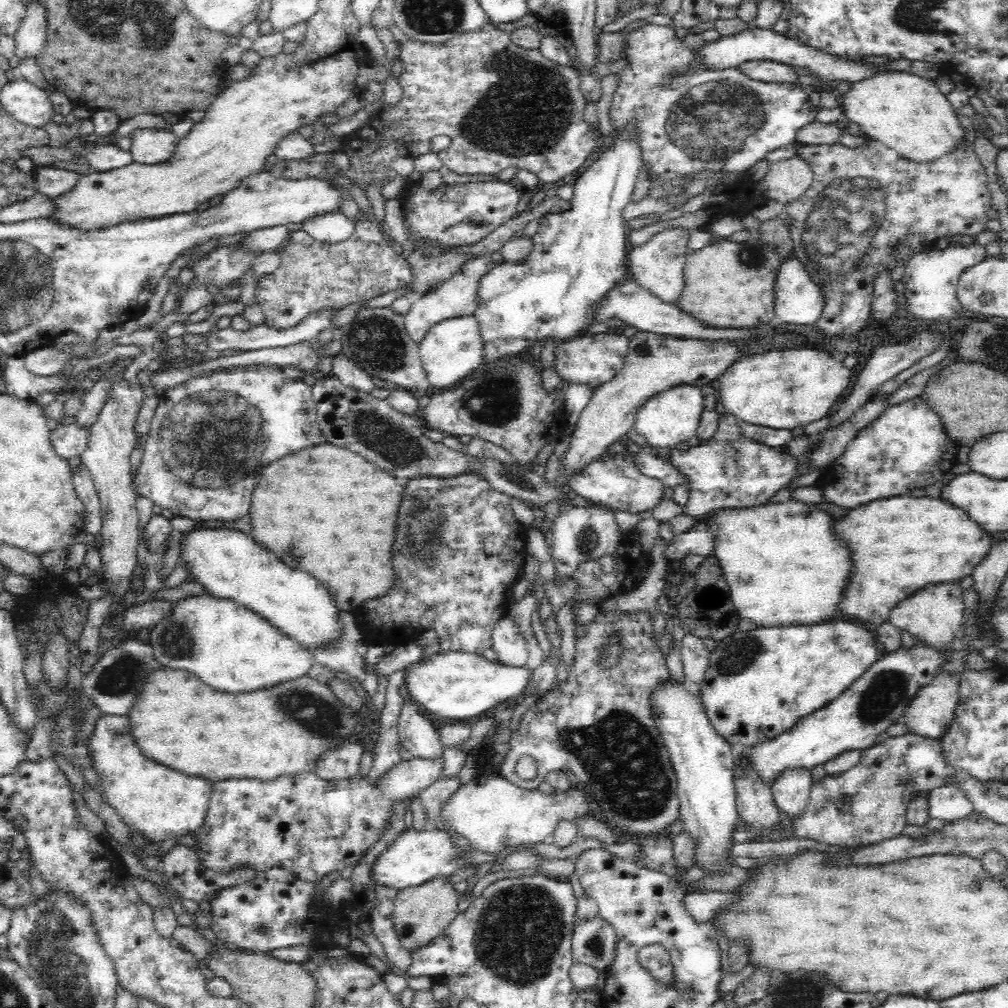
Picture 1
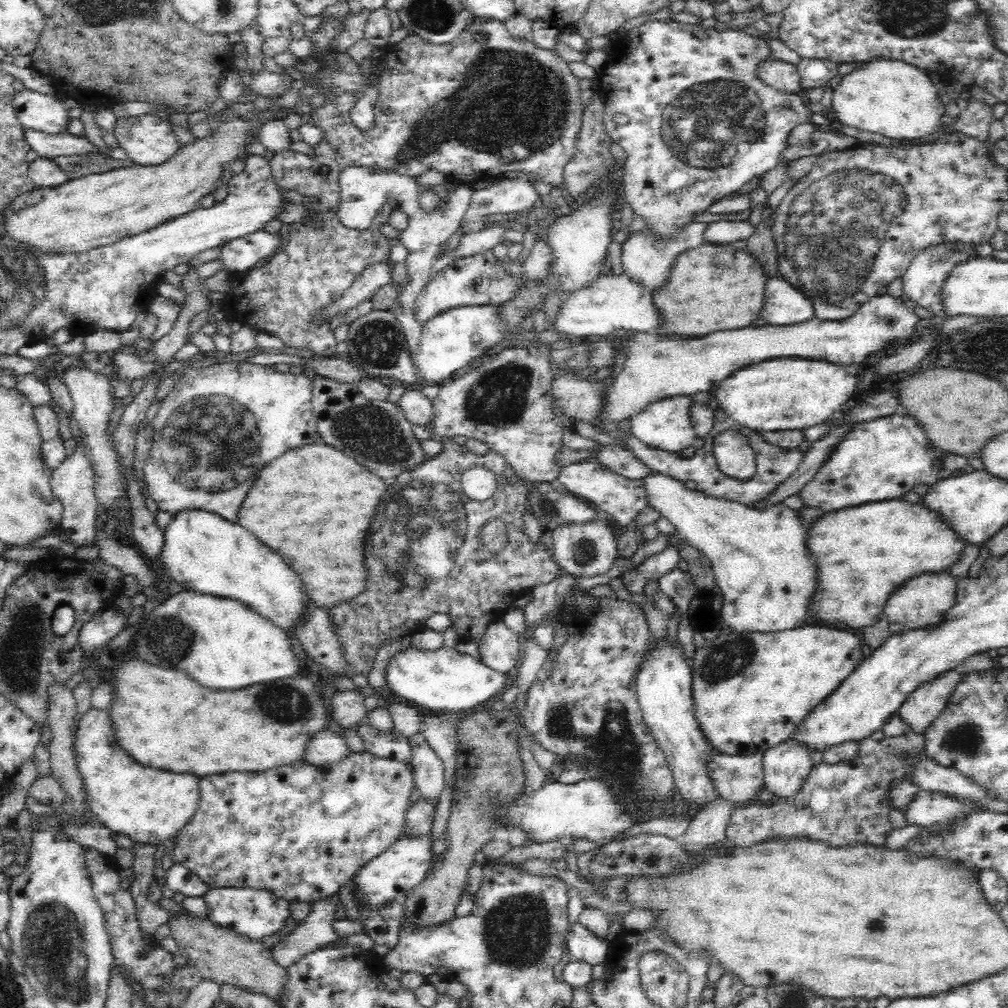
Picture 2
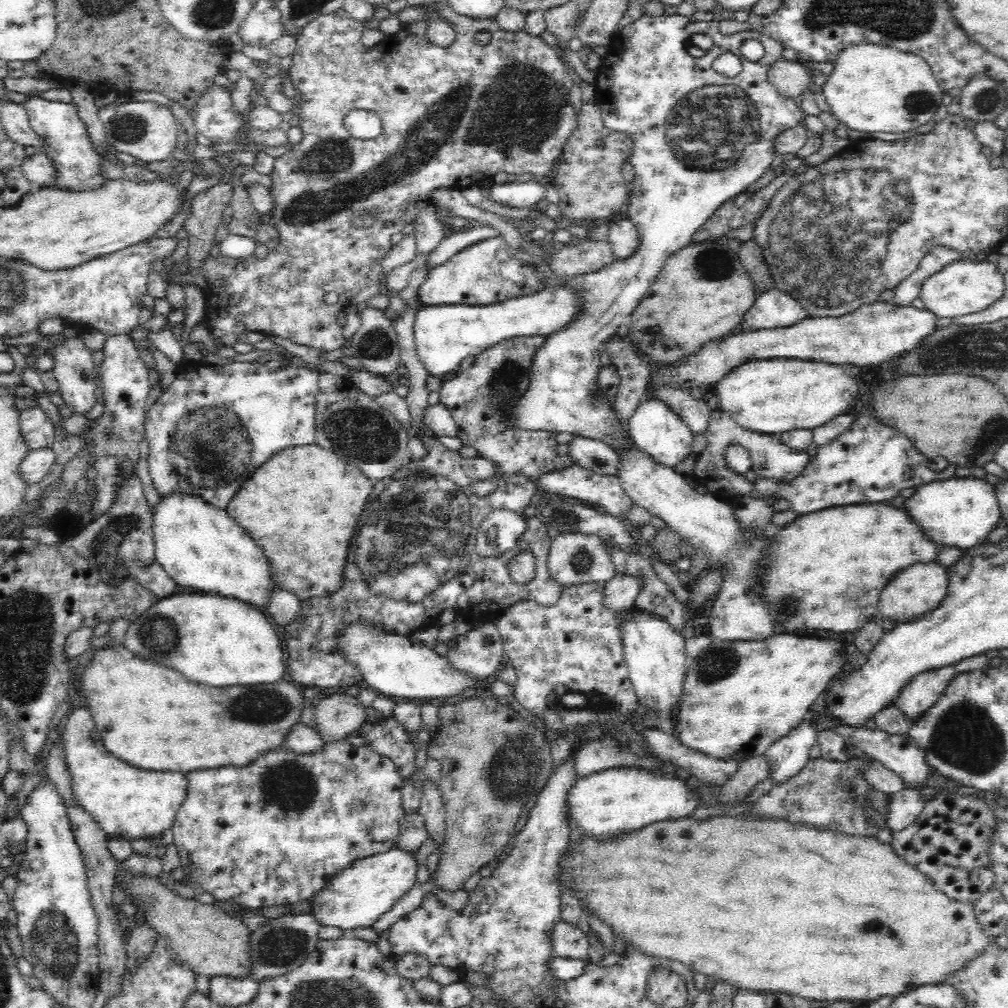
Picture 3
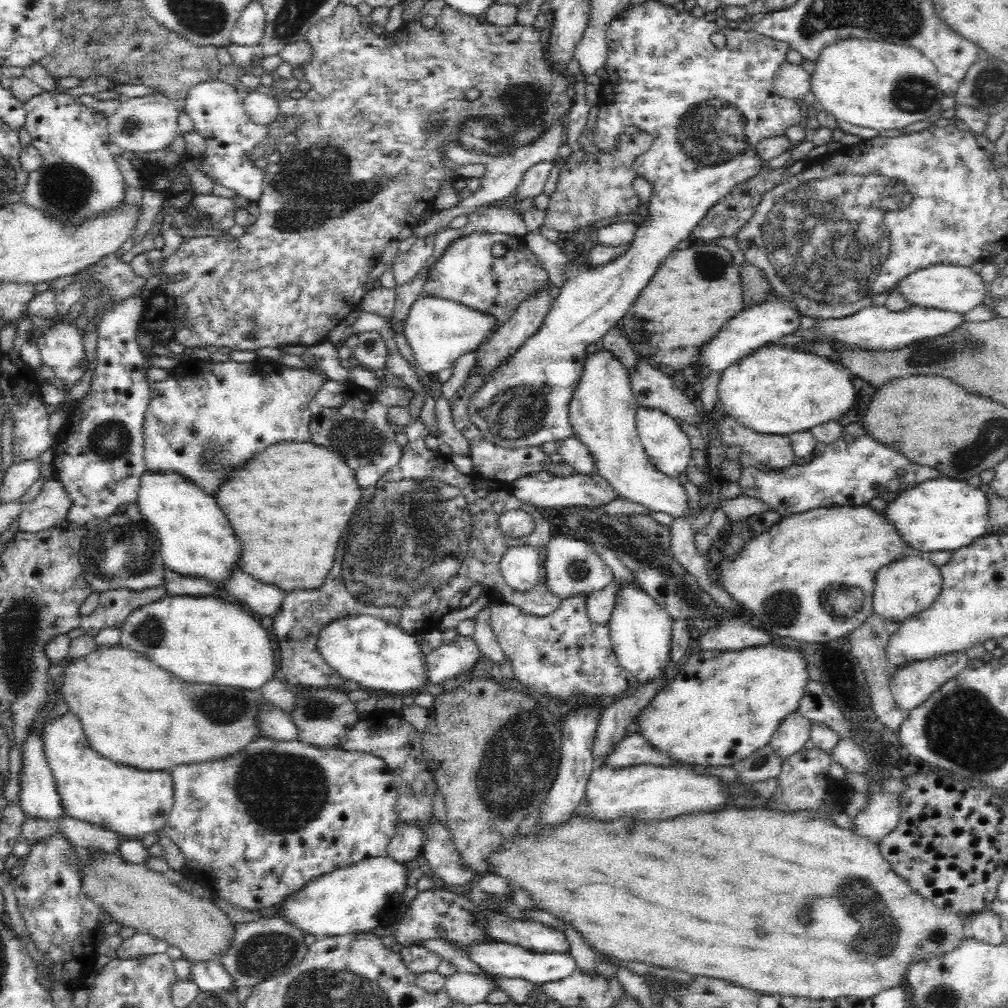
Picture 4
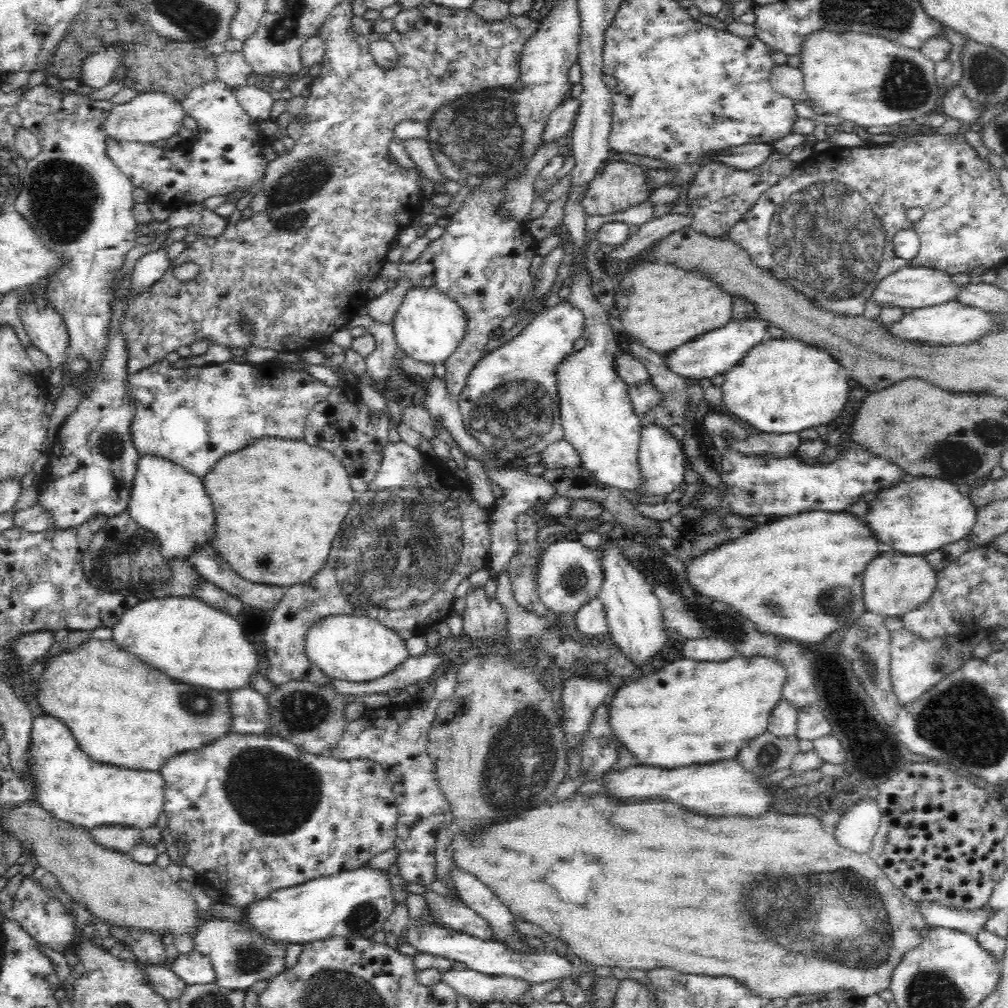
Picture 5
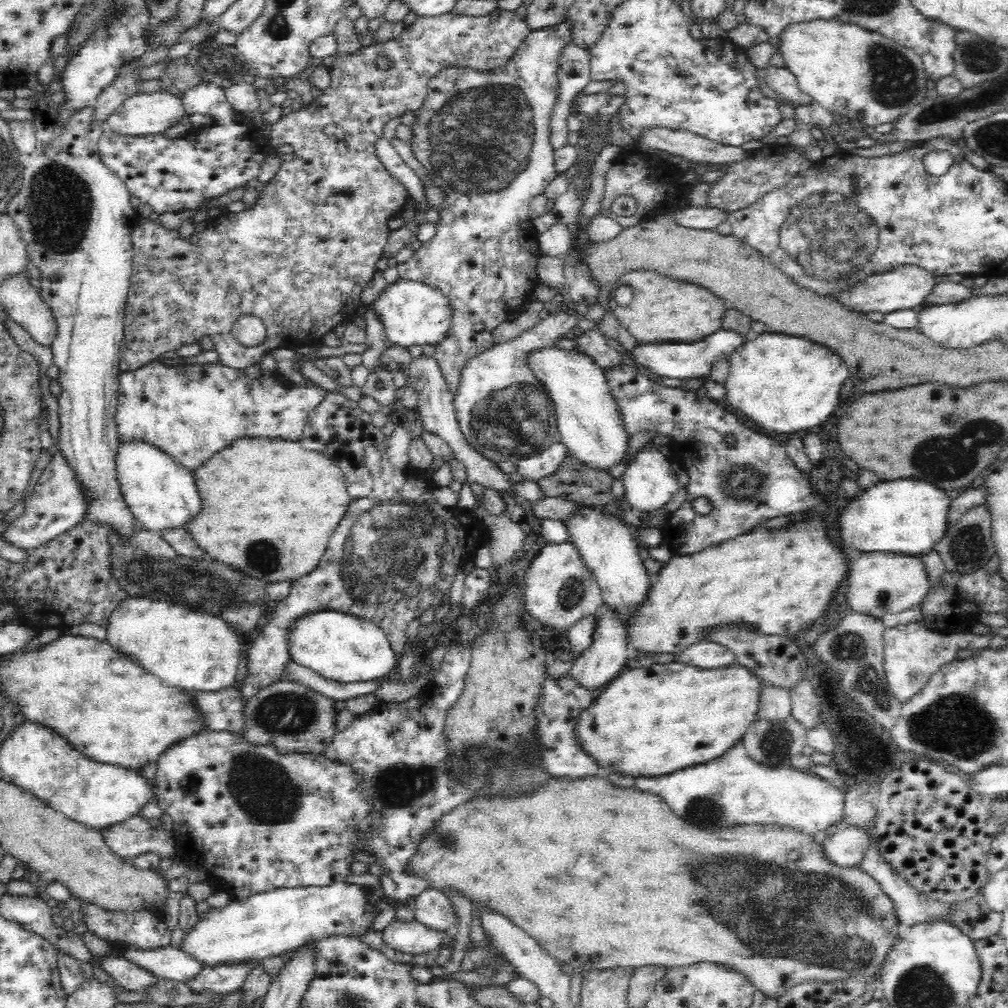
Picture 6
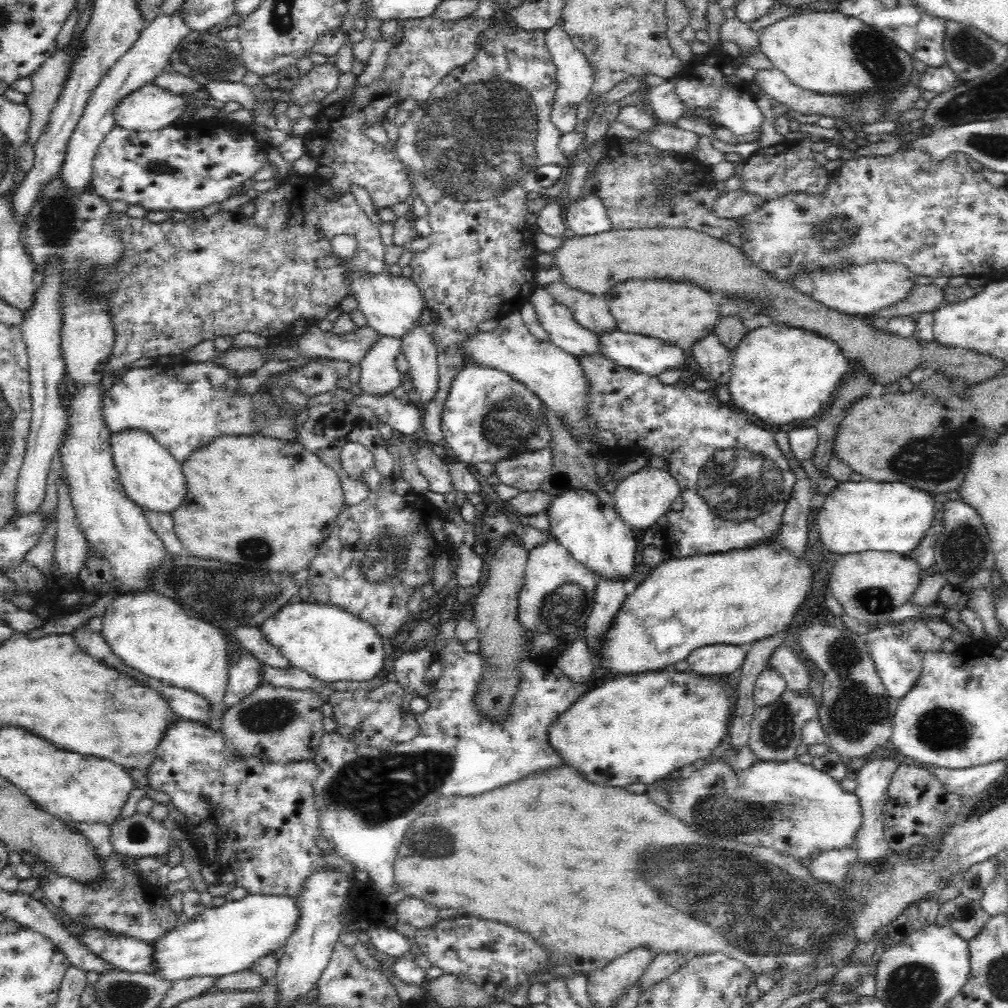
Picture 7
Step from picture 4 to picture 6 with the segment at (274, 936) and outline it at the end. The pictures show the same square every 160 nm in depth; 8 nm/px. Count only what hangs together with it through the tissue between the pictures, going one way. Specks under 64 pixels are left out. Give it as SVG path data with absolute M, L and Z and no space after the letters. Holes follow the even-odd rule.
M260 959L221 962L212 966L206 965L194 980L186 983L196 993L206 989L221 995L228 995L239 990L248 978L248 974L254 968L260 968L260 966Z

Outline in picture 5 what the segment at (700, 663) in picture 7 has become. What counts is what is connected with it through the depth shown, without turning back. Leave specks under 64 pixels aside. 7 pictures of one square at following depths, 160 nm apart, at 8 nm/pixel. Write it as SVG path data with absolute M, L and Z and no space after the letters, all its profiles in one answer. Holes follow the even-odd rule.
M710 637L682 641L678 657L696 659L702 662L722 662L738 654L738 649L731 642L718 637Z

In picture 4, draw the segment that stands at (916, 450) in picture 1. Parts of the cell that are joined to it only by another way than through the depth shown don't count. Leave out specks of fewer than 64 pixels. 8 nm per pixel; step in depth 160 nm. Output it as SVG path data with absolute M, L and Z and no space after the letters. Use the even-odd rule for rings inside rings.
M862 420L843 426L839 437L825 446L823 454L818 455L811 461L795 463L791 468L784 470L774 470L774 472L764 472L748 466L742 467L742 473L738 485L741 494L758 497L768 503L772 510L780 513L783 517L804 513L807 510L819 509L820 507L830 508L831 506L862 506L868 504L874 498L882 498L886 492L904 492L910 490L912 486L922 484L924 480L932 478L942 478L940 470L932 466L922 466L910 462L902 452L892 450L890 446L874 440L866 428L862 426Z

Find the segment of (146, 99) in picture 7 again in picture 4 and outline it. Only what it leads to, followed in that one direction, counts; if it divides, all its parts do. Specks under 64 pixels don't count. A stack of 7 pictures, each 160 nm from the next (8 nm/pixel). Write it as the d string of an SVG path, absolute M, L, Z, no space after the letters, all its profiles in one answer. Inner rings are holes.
M155 93L131 99L121 99L118 110L107 118L108 138L114 150L124 149L128 152L158 152L166 148L180 134L177 118L180 104L170 100L167 94Z

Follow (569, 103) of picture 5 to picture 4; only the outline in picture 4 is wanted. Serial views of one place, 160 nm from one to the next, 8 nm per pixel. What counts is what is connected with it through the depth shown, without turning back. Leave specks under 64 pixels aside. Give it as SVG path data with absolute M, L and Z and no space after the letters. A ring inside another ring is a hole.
M555 123L550 126L548 130L544 130L544 134L542 134L536 142L532 142L530 146L524 146L524 148L516 150L514 154L510 154L510 156L507 157L498 157L493 156L491 153L476 152L461 144L448 146L448 148L446 148L446 156L454 163L458 165L481 163L485 166L484 176L480 178L481 186L472 196L462 199L462 202L460 202L458 206L450 208L450 210L436 211L436 214L434 214L426 224L420 224L420 226L416 226L416 228L412 227L412 237L422 239L425 238L425 236L430 236L430 234L438 234L438 229L443 230L448 228L448 224L452 222L453 219L462 215L468 216L474 213L478 207L484 207L486 204L503 200L506 197L510 198L512 191L516 190L518 184L520 184L521 178L532 166L542 162L551 162L557 158L560 153L558 148L560 148L564 142L565 134L565 127L560 125L560 123Z

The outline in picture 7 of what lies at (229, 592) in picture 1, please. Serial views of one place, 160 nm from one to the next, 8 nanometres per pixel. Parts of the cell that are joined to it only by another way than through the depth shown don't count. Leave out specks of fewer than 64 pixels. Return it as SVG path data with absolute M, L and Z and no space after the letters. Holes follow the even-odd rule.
M136 429L112 434L111 449L113 464L126 494L145 514L170 515L184 504L187 486L182 466L151 434Z

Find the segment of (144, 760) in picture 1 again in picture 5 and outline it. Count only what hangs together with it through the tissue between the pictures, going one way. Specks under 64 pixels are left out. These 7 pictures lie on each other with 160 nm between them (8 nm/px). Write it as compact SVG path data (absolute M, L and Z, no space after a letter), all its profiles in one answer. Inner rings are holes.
M43 715L35 718L32 725L31 752L36 765L34 773L38 783L38 797L44 811L52 814L57 820L86 829L112 825L144 830L144 828L156 826L156 821L164 812L164 777L160 771L134 770L88 758L88 754L79 748L70 728L64 722L60 722L60 718Z

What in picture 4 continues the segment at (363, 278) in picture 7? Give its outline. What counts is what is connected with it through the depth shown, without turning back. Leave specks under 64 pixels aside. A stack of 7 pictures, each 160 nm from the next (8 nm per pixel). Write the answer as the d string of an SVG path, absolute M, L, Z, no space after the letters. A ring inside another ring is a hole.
M421 294L410 308L403 325L408 345L420 369L435 376L440 370L453 368L460 356L474 352L488 336L492 337L497 332L500 323L496 315L474 310L462 303Z

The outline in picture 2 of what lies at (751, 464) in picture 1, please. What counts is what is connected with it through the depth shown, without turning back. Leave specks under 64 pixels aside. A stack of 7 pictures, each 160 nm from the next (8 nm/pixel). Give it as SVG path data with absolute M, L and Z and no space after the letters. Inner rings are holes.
M720 408L714 411L714 420L713 429L704 437L703 447L696 449L696 454L694 454L692 458L683 458L679 453L654 448L642 442L640 439L637 439L631 433L622 433L620 429L606 433L610 434L610 436L619 436L620 440L622 440L623 448L634 451L634 454L638 455L640 460L649 468L652 468L655 473L662 474L668 478L674 478L682 483L685 483L687 480L692 480L692 482L696 482L695 491L704 496L732 502L741 502L749 507L755 507L759 505L760 502L765 502L771 496L772 490L776 490L777 486L780 486L782 482L798 470L798 466L800 466L800 461L803 457L803 453L799 448L792 450L783 449L764 442L757 431L742 426ZM727 430L734 430L746 436L749 445L752 447L757 470L754 476L748 480L743 481L728 477L726 474L723 474L717 466L715 454L713 453L713 440L716 435L721 432L726 432Z

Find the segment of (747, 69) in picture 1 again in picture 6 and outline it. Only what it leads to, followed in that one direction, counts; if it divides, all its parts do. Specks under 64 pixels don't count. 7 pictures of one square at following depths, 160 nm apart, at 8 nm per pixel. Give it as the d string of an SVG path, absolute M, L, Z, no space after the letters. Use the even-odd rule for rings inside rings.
M770 65L765 69L764 80L784 100L804 105L812 102L811 98L800 89L796 75L786 67Z

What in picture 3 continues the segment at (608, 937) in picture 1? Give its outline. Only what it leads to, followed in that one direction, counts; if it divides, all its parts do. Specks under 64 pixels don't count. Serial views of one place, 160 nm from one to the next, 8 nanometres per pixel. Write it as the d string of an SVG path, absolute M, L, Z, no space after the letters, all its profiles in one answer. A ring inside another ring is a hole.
M566 921L556 922L552 932L555 955L560 958L590 961L590 942L578 925Z

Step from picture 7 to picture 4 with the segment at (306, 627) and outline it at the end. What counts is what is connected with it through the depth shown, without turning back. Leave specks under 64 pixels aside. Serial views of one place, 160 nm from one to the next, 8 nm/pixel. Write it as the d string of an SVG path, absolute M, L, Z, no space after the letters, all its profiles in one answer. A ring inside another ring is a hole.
M365 614L342 618L342 620L330 622L326 628L320 630L319 649L322 657L338 675L348 681L360 684L361 689L384 690L395 692L404 696L409 693L417 693L418 688L431 684L427 668L426 655L420 650L419 640L415 635L408 634L398 625L386 622L384 619Z

